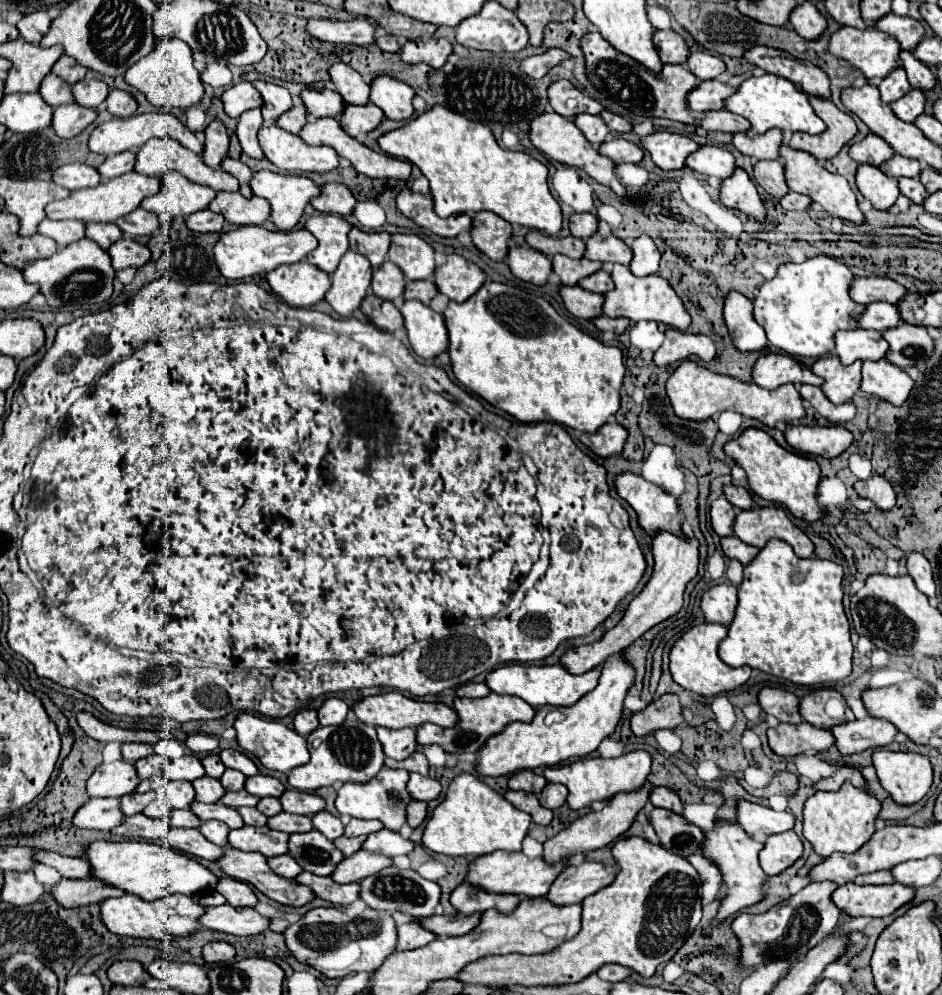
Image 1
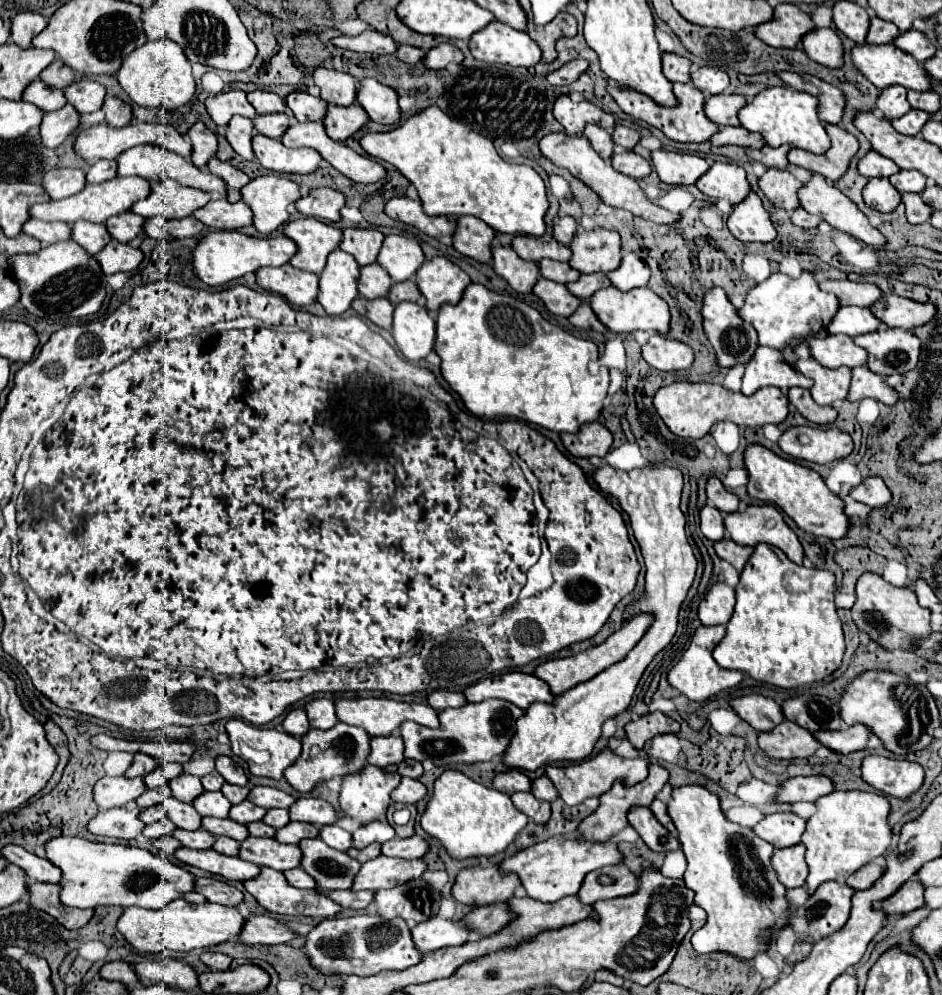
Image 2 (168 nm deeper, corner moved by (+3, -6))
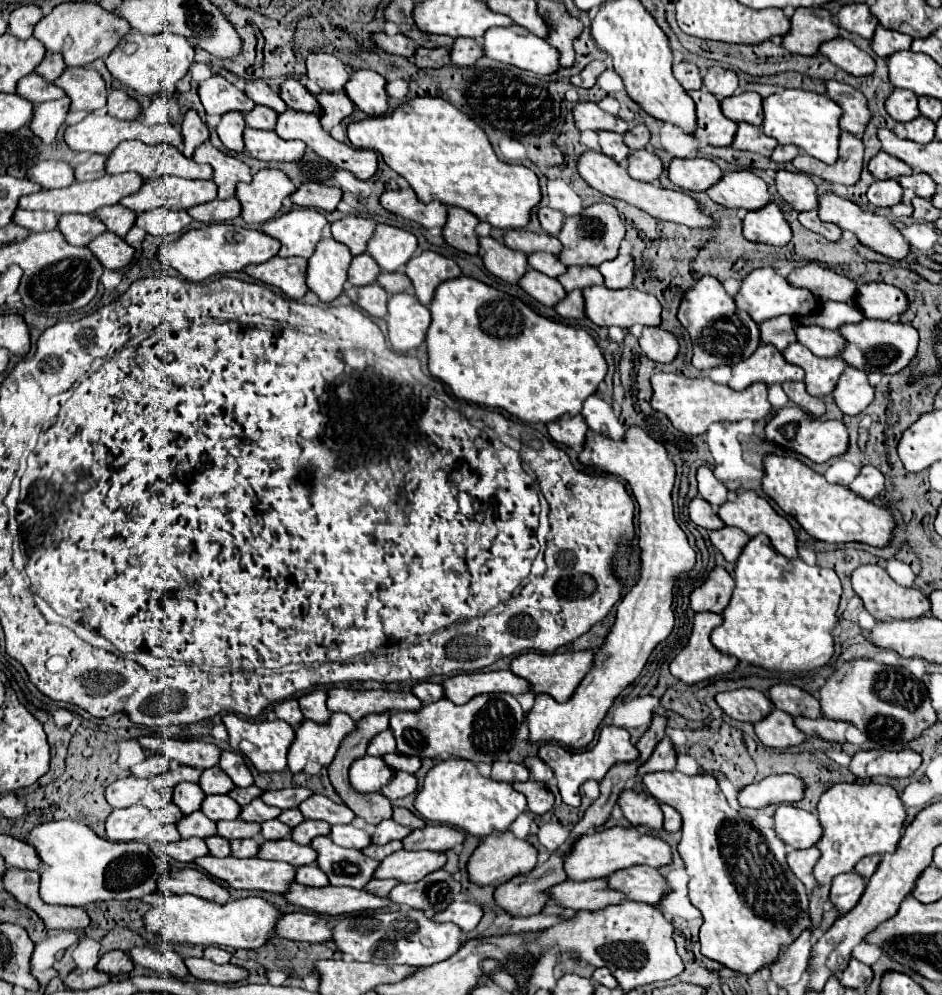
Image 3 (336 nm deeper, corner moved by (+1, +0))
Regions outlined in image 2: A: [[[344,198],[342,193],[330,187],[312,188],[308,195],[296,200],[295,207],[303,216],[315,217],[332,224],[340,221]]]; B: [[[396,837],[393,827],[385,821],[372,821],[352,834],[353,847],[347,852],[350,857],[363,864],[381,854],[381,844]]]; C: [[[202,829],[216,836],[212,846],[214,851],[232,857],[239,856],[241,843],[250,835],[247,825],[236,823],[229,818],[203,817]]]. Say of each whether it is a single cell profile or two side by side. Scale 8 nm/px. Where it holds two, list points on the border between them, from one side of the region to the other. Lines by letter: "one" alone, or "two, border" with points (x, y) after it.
A: one
B: two, border (380, 844), (372, 842), (362, 848), (353, 847)
C: two, border (216, 837), (224, 835), (234, 838), (240, 843)

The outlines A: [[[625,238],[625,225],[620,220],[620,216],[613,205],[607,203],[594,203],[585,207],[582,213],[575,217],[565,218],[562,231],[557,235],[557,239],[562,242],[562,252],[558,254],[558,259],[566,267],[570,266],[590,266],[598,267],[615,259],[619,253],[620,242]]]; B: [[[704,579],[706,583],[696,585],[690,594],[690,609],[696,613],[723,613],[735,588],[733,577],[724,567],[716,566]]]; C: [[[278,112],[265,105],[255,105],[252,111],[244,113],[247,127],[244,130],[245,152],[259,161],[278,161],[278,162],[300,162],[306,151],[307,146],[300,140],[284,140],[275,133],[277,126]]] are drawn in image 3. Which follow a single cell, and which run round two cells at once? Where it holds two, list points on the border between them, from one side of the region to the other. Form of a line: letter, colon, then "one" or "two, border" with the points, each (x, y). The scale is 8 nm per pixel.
A: one
B: one
C: two, border (247, 126), (261, 128), (274, 131)

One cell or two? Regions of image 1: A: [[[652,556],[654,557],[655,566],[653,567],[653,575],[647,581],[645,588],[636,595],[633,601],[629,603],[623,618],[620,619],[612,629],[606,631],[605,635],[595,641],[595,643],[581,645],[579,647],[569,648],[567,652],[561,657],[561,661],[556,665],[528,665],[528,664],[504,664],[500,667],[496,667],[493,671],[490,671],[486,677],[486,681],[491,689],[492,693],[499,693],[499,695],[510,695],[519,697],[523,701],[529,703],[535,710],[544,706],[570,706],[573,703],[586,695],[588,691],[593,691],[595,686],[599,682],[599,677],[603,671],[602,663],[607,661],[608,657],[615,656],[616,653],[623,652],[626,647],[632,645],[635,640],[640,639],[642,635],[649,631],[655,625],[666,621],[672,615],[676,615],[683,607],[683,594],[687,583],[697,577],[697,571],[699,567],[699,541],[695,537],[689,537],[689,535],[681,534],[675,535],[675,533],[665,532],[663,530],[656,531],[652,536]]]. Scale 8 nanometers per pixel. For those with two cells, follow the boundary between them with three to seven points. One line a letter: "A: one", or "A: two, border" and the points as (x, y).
A: two, border (560, 661), (574, 674), (582, 673), (591, 667), (601, 665)

